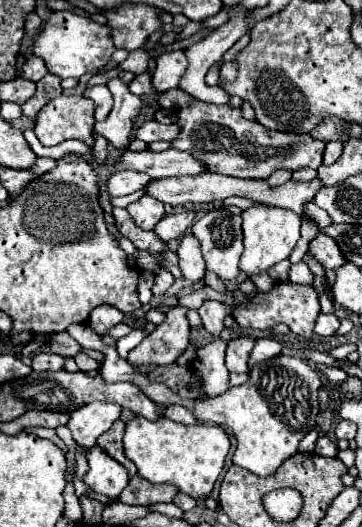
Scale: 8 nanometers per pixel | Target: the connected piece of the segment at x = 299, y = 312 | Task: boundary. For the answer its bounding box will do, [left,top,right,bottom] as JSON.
[232,283,320,339]

